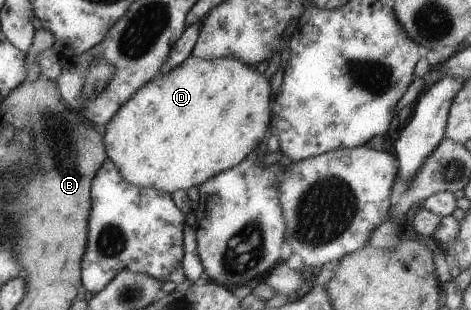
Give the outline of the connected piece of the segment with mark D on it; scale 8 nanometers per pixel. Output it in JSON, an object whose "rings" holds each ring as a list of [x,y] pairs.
{"rings":[[[190,55],[184,62],[178,66],[160,73],[152,80],[144,83],[138,91],[135,92],[131,99],[128,99],[118,111],[115,112],[111,123],[108,123],[108,128],[104,129],[104,144],[106,145],[107,158],[110,159],[116,168],[123,175],[123,179],[128,184],[138,188],[152,188],[162,192],[173,193],[176,190],[188,190],[194,186],[202,186],[208,179],[214,178],[219,172],[227,171],[229,168],[240,164],[242,160],[246,159],[251,154],[252,150],[262,142],[262,138],[266,136],[268,130],[268,122],[270,122],[270,84],[268,80],[254,72],[251,65],[247,65],[244,61],[238,60],[234,57],[221,59],[204,60],[200,57]]]}

